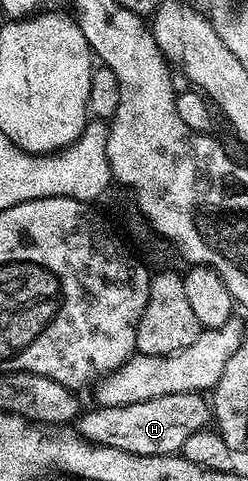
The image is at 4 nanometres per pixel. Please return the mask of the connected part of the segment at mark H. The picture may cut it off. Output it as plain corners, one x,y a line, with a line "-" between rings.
202,393
157,396
153,400
141,400
141,404
124,406
100,406
95,410
84,409
77,419
79,435
98,446
117,448
137,456
179,454
193,432
208,429
213,411

